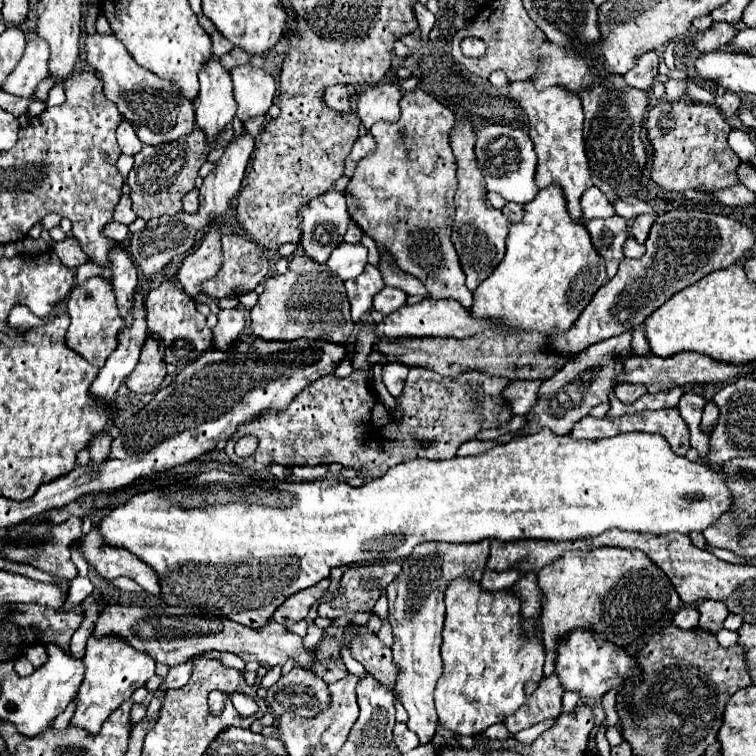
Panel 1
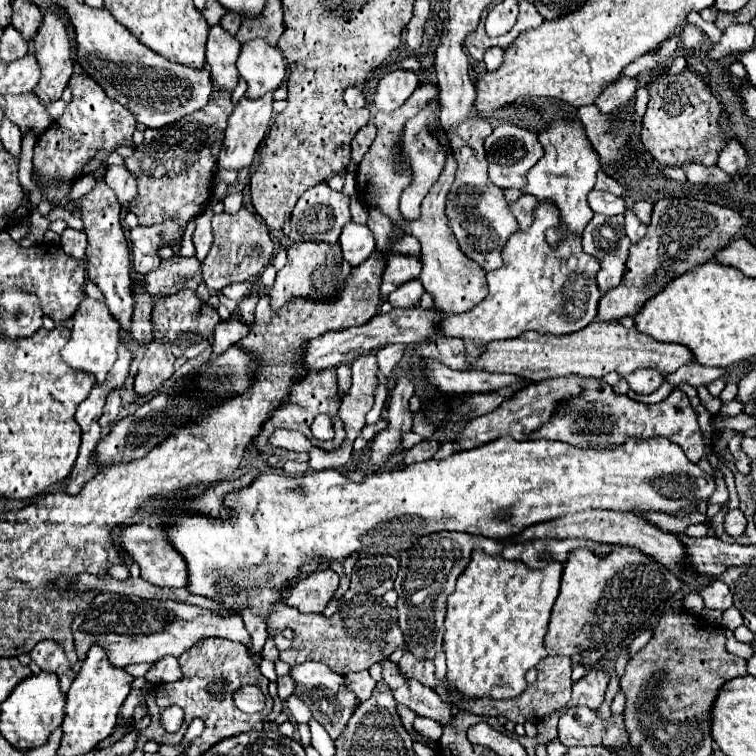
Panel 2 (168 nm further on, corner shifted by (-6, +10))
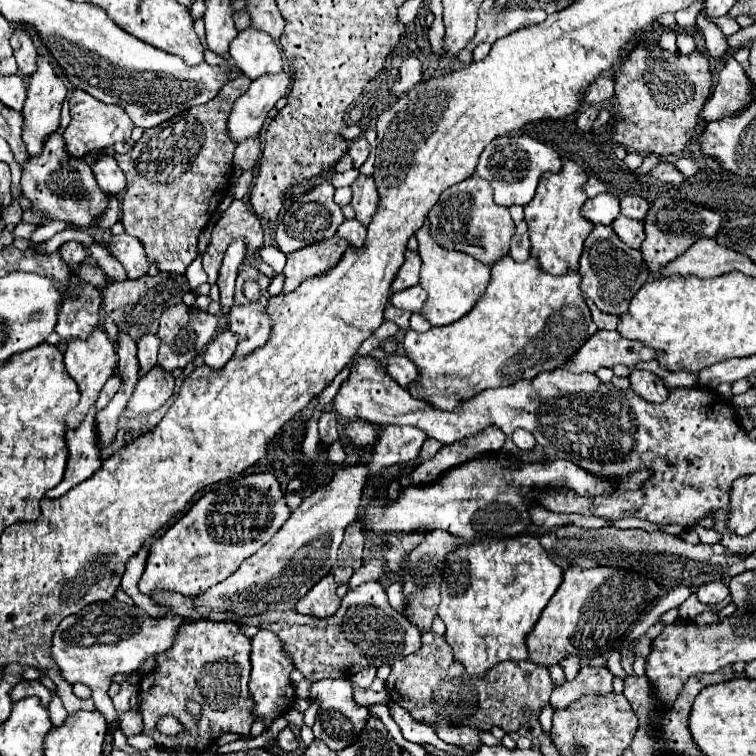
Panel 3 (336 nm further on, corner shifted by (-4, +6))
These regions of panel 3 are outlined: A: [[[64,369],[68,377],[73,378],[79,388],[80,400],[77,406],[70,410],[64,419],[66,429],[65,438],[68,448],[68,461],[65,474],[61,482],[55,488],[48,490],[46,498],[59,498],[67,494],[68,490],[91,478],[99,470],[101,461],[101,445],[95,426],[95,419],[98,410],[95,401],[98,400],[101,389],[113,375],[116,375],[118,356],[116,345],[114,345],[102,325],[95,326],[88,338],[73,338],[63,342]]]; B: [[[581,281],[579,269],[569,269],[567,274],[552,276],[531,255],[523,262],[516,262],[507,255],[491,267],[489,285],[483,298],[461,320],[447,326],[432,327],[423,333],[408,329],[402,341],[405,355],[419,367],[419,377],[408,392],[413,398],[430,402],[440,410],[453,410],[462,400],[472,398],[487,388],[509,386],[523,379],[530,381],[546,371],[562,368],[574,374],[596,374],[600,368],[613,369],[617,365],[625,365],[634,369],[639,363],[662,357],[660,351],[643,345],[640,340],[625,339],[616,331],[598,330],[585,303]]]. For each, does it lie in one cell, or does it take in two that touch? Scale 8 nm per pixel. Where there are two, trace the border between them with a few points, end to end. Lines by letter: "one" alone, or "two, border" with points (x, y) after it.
A: two, border (94, 405), (86, 412), (85, 416), (76, 426), (66, 429)
B: two, border (597, 328), (579, 347), (562, 367)

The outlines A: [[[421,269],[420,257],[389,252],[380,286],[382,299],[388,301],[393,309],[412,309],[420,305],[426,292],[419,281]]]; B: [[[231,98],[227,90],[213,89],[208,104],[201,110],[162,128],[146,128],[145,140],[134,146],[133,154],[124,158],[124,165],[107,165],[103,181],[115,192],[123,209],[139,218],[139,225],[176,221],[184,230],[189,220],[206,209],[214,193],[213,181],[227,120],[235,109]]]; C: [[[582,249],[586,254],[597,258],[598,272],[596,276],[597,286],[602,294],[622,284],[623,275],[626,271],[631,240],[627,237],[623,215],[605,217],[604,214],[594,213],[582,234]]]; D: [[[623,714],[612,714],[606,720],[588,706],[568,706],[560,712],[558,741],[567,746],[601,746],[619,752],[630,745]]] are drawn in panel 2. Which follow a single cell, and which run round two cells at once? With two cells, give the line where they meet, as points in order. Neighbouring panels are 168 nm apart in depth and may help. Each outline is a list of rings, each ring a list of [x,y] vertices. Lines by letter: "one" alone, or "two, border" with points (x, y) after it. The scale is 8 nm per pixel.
A: two, border (418, 279), (413, 278), (401, 283), (385, 299)
B: two, border (124, 165), (135, 178), (137, 186), (135, 197), (126, 208)
C: one
D: one

